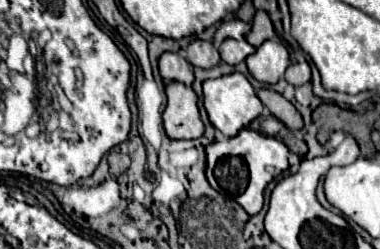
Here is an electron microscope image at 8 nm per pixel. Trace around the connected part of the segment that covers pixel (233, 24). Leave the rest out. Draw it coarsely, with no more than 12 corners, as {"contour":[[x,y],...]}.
{"contour":[[239,18],[219,24],[213,36],[215,48],[225,38],[243,40],[251,24]]}

